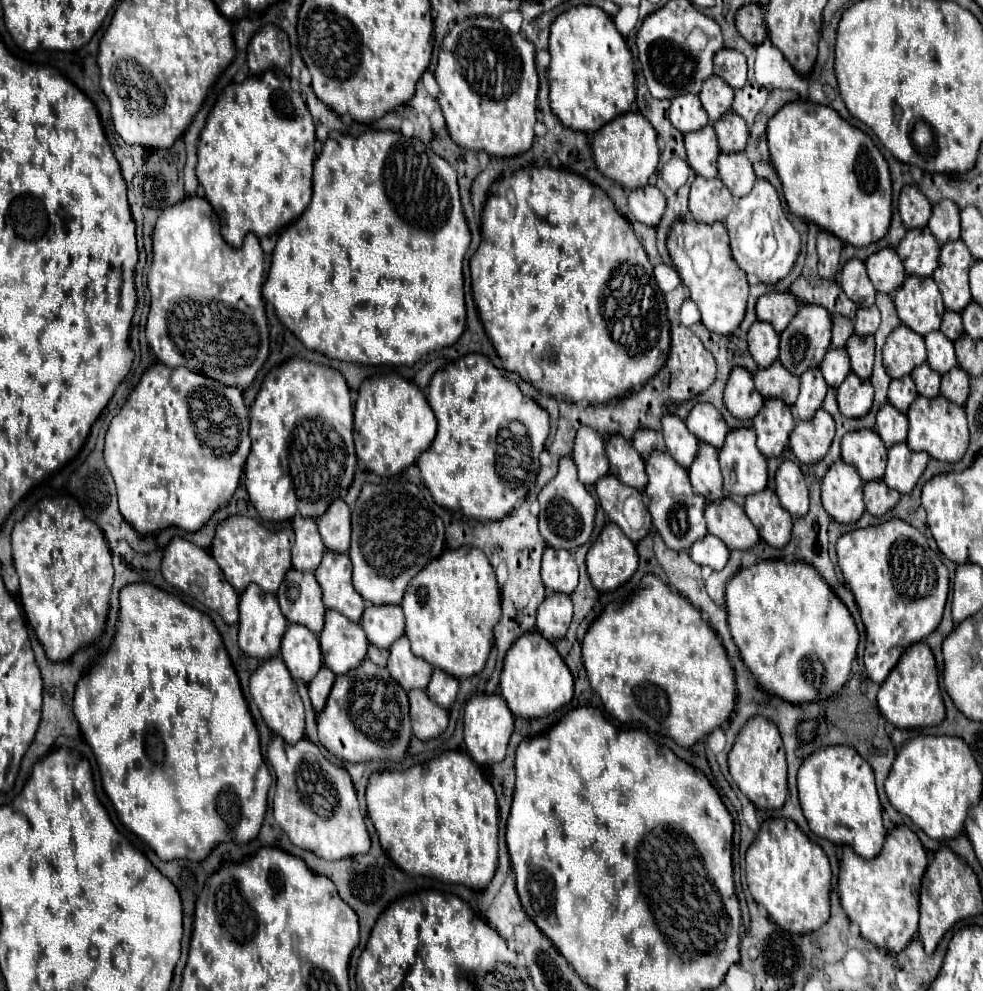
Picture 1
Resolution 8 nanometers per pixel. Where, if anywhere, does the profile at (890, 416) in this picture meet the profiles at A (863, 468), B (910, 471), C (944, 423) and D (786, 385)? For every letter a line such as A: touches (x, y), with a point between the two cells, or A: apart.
A: touches (881, 439)
B: touches (896, 443)
C: touches (907, 426)
D: apart

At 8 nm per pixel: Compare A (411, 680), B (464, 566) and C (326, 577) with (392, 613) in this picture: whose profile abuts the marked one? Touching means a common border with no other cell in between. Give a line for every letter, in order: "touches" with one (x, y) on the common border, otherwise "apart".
A: touches (394, 640)
B: touches (404, 618)
C: touches (362, 613)

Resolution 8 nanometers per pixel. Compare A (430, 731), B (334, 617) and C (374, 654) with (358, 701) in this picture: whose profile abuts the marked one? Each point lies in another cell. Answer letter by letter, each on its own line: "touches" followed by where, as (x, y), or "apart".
A: touches (409, 715)
B: touches (351, 669)
C: touches (375, 663)

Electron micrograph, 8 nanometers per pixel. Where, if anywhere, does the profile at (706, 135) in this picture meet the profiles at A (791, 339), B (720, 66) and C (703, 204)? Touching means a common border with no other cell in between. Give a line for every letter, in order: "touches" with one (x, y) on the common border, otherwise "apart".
A: apart
B: apart
C: touches (706, 177)

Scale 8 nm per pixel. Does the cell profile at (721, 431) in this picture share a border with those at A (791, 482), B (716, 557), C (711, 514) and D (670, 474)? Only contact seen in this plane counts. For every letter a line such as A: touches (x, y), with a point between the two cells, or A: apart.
A: apart
B: apart
C: apart
D: apart

